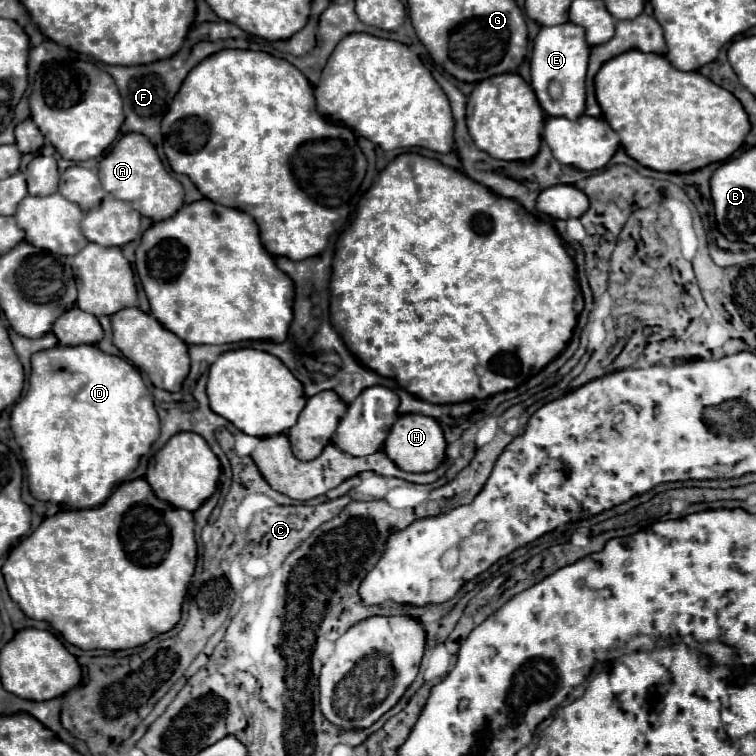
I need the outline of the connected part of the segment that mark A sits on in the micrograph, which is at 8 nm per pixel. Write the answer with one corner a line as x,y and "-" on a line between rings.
125,134
117,140
99,162
99,180
111,196
135,204
141,216
153,222
171,218
183,204
183,186
165,170
155,146
143,134

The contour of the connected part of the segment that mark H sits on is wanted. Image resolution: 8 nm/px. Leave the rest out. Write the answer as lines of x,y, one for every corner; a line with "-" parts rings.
403,414
397,418
387,436
385,454
405,472
431,472
445,460
445,446
447,442
443,438
443,430
435,418
421,414

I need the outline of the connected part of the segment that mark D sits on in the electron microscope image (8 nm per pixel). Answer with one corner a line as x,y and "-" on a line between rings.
59,344
55,348
41,350
37,354
33,354
33,358
31,358
29,390
13,406
13,412
11,412
11,430
13,430
15,442
21,446
21,456
23,456
25,468
27,468
29,488
31,488
31,494
37,500
65,504
69,508
93,508
93,506
103,504
109,498
109,494
113,492
113,488
117,484
121,484
127,478
127,474
131,474
139,466
139,458
151,450
151,444
159,436
159,418
157,418
157,412
155,412
155,406
153,406
153,396
151,396
149,388
145,386
141,374
137,372
137,368
131,362
127,362
121,356
113,356
113,354
101,352
96,344
83,344
79,346
63,346

